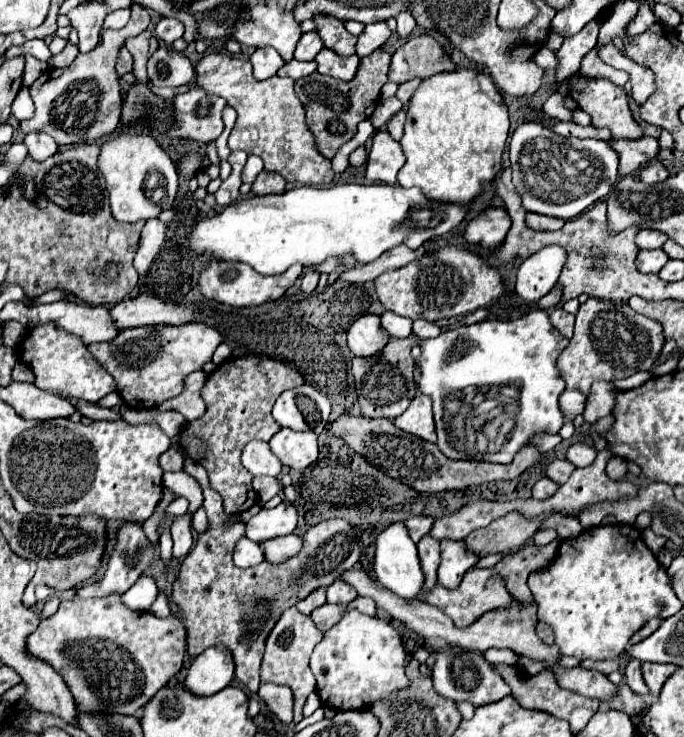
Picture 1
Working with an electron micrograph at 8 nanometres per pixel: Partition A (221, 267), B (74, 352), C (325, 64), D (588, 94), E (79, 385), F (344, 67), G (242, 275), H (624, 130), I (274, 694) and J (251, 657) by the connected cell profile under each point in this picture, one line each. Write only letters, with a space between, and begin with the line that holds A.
A G
B E
C F
D H
I
J

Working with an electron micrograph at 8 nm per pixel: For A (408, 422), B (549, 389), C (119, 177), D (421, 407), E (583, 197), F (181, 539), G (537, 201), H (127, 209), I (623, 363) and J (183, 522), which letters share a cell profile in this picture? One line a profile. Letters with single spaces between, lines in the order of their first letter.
A D
B
C H
E G
F J
I

